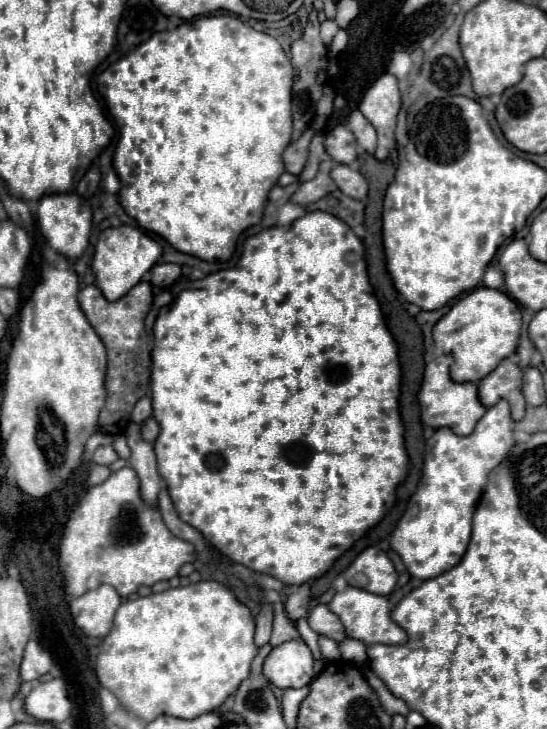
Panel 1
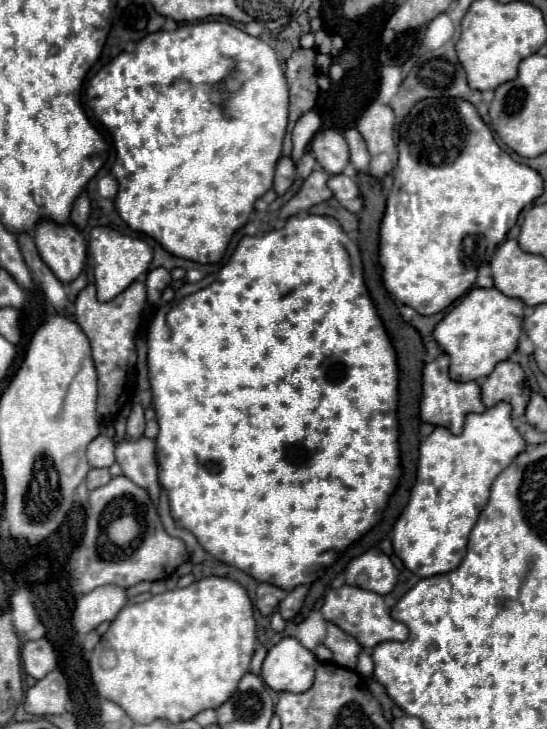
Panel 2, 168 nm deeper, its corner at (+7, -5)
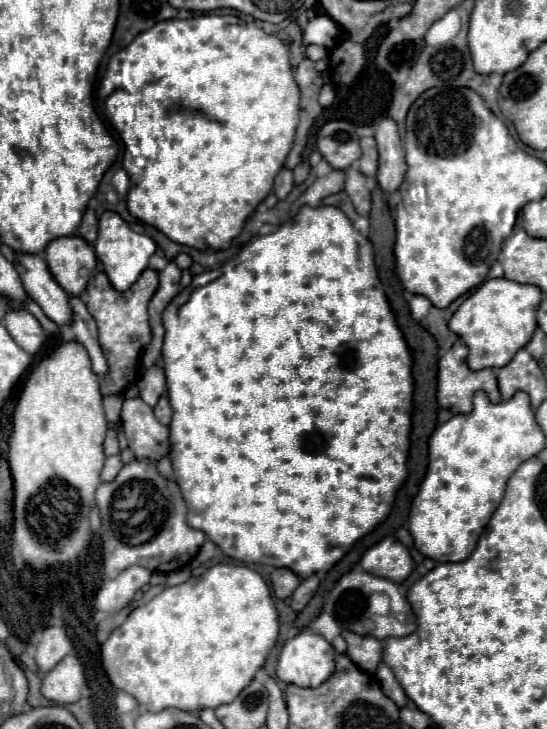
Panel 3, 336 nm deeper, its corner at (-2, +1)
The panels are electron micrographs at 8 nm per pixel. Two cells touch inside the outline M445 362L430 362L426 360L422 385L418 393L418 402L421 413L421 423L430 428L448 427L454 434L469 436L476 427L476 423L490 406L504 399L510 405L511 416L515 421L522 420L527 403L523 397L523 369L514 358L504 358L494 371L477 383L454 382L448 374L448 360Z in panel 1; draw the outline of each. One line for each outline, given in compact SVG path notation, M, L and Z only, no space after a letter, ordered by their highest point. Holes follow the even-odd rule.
M504 358L504 360L501 360L500 364L496 366L494 371L477 382L478 397L482 405L487 409L502 399L507 400L511 408L512 419L519 421L524 417L527 407L525 397L523 397L522 385L523 369L521 369L521 366L517 364L514 358Z
M426 360L423 381L417 396L421 423L434 429L448 427L454 434L469 436L487 408L479 400L477 383L454 382L448 374L449 362L444 360L445 362Z

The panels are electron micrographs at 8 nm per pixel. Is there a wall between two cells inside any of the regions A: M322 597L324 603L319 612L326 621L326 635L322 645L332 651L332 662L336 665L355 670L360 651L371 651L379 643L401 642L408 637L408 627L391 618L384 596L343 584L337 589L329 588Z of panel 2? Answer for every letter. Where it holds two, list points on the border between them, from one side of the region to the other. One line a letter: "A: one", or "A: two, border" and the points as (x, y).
A: two, border (326, 622), (334, 622), (350, 634), (362, 649)

